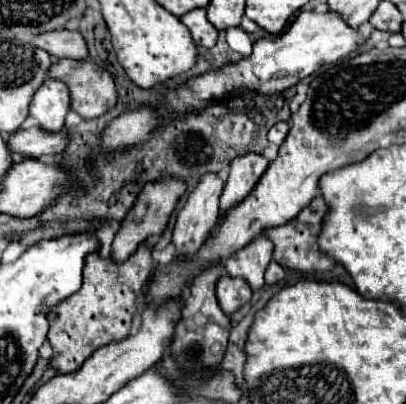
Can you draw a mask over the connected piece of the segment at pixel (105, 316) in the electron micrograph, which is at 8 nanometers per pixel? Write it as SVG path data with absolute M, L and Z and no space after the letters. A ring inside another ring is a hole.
M147 243L123 263L115 263L111 257L101 257L97 251L85 259L83 269L83 287L75 295L63 299L55 305L49 315L49 343L53 349L51 367L59 373L77 371L83 361L99 347L123 341L131 331L133 311L137 297L143 293L143 287L153 271L153 257Z

